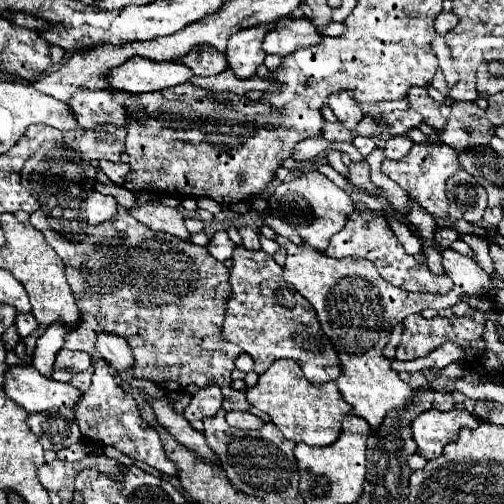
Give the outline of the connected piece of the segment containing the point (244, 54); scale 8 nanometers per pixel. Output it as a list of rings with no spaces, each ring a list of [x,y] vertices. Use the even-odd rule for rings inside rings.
[[[262,26],[246,28],[242,32],[236,32],[228,40],[228,66],[234,70],[238,78],[250,78],[256,74],[256,68],[264,62],[266,52],[262,50],[262,40],[266,36],[266,30]]]

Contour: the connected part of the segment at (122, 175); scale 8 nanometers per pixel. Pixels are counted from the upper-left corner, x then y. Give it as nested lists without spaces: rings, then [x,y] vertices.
[[[100,160],[98,162],[100,170],[118,186],[122,186],[126,182],[126,174],[130,172],[130,166],[124,162],[108,162],[108,160]]]

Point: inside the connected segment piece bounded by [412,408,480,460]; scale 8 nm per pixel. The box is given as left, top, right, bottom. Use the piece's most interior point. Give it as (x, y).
(432, 430)

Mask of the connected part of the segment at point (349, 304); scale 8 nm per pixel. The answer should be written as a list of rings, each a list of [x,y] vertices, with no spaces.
[[[276,236],[276,242],[280,246],[284,246],[286,252],[288,252],[286,264],[284,264],[284,280],[312,304],[312,308],[316,310],[318,320],[322,324],[322,330],[332,338],[334,348],[340,354],[340,364],[342,364],[342,370],[344,370],[342,378],[336,380],[336,384],[340,388],[340,394],[352,406],[352,414],[364,418],[370,424],[372,430],[376,430],[386,420],[386,416],[390,412],[406,410],[412,404],[412,396],[414,396],[412,388],[404,380],[398,378],[398,372],[394,372],[390,368],[390,360],[382,354],[384,346],[390,340],[390,332],[392,332],[394,324],[402,322],[406,316],[422,312],[426,308],[434,308],[434,310],[452,308],[456,302],[460,302],[462,294],[474,296],[474,294],[490,290],[490,276],[472,258],[466,258],[466,256],[458,254],[452,248],[444,248],[442,265],[447,275],[454,278],[454,288],[448,294],[440,296],[440,294],[414,294],[414,292],[406,292],[402,288],[396,288],[390,282],[382,280],[382,276],[378,274],[376,266],[370,264],[370,260],[364,260],[364,258],[356,258],[356,256],[330,258],[324,252],[318,252],[318,250],[314,250],[310,246],[298,246],[298,244],[290,242],[284,236]]]

